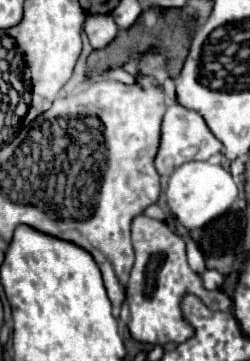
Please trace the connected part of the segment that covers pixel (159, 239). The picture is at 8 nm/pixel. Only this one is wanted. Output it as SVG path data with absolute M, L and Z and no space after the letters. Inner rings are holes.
M138 215L132 219L132 245L136 251L136 261L126 285L126 299L122 303L120 319L128 325L134 339L152 345L164 343L184 343L194 335L194 327L184 319L182 299L192 293L202 303L208 303L214 311L230 309L232 301L220 289L206 291L198 273L194 273L186 261L184 239L178 237L164 221Z

